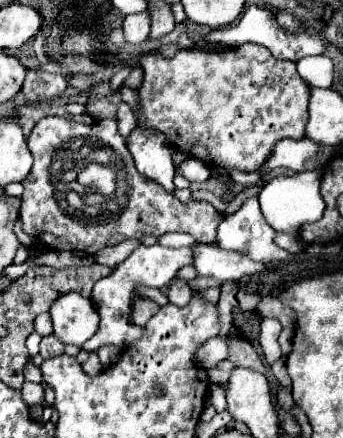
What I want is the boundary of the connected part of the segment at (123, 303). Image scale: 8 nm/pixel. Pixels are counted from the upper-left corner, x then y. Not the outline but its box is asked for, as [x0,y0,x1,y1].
[82,245,194,353]

